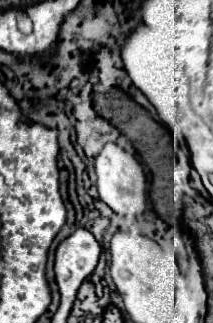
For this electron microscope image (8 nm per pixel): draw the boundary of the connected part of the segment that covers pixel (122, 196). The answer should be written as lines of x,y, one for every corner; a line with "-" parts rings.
107,142
99,156
95,158
95,170
97,170
97,190
101,200
113,208
115,214
121,216
137,216
143,214
147,208
147,176
143,172
143,166
139,160
125,152
115,142

